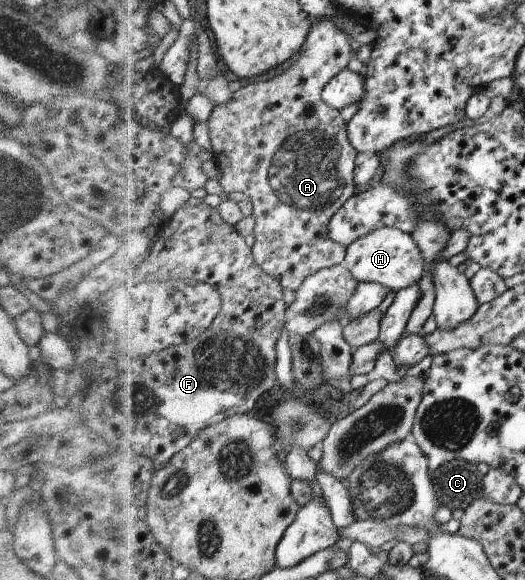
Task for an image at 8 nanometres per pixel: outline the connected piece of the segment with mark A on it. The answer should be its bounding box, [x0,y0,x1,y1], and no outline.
[209,18,359,291]

